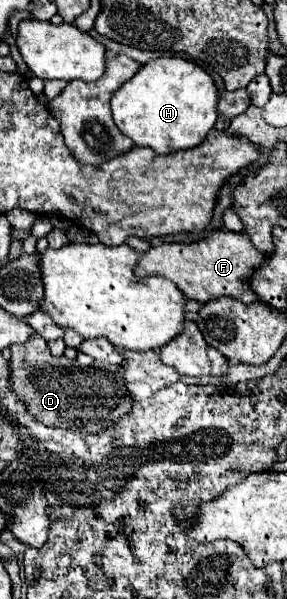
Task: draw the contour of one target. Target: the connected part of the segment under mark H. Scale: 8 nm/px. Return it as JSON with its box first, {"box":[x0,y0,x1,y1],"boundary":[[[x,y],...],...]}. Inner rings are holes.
{"box":[111,58,217,154],"boundary":[[[157,58],[153,62],[147,62],[139,68],[139,72],[125,82],[125,86],[119,88],[119,92],[113,94],[111,98],[111,112],[117,128],[131,138],[137,146],[147,146],[155,148],[157,154],[169,154],[177,150],[187,150],[199,146],[209,130],[215,126],[217,120],[217,88],[213,84],[213,78],[193,64],[191,60],[185,58]]]}

